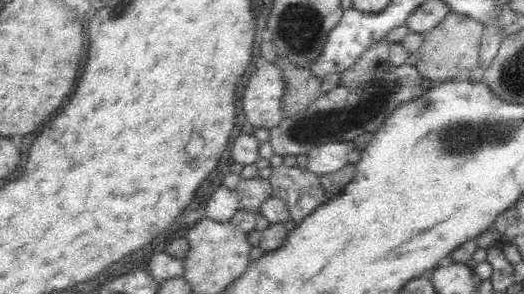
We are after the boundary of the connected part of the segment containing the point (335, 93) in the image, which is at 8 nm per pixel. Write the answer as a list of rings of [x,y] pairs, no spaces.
[[[403,64],[393,66],[379,74],[369,77],[360,87],[343,87],[337,83],[335,88],[324,92],[309,108],[284,118],[277,126],[270,129],[271,144],[275,155],[297,156],[308,153],[313,147],[330,142],[352,142],[365,132],[375,134],[385,118],[401,104],[415,100],[423,94],[420,75],[416,66]]]

